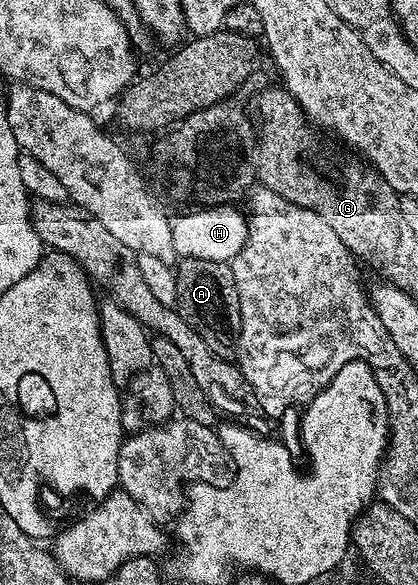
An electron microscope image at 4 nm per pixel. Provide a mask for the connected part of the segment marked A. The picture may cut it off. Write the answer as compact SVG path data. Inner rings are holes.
M181 259L176 273L176 306L181 318L202 337L202 342L218 354L218 358L235 361L242 314L238 302L238 286L234 286L231 263Z

